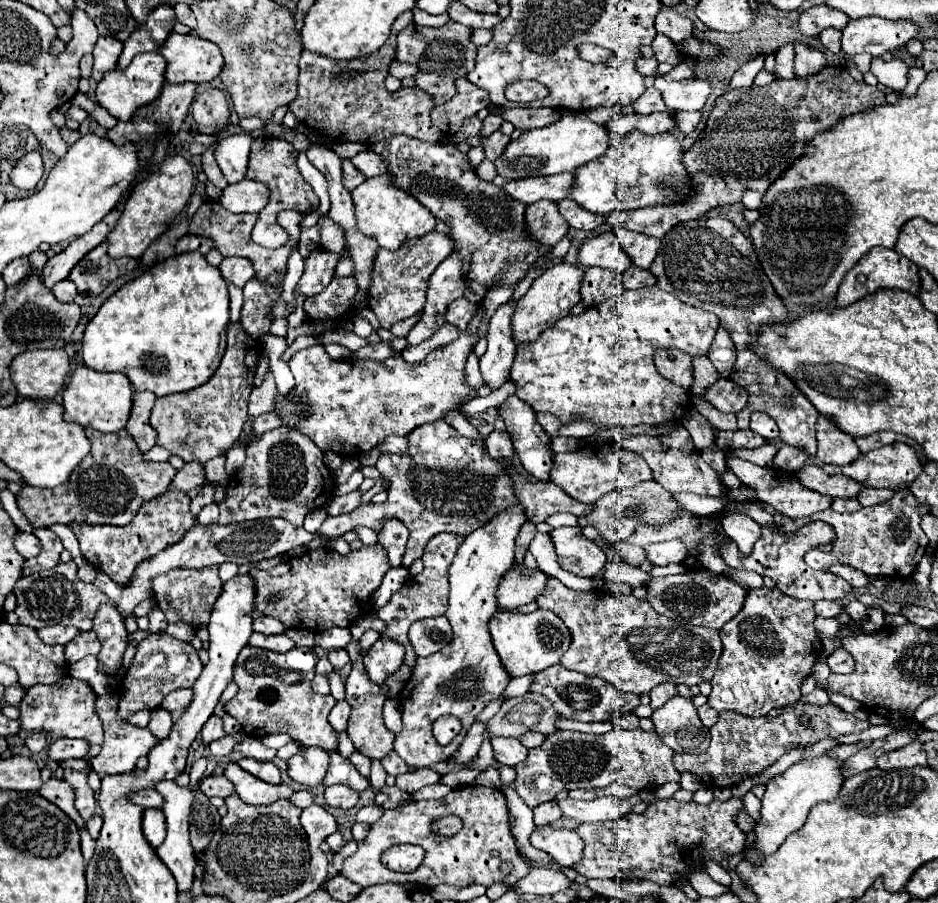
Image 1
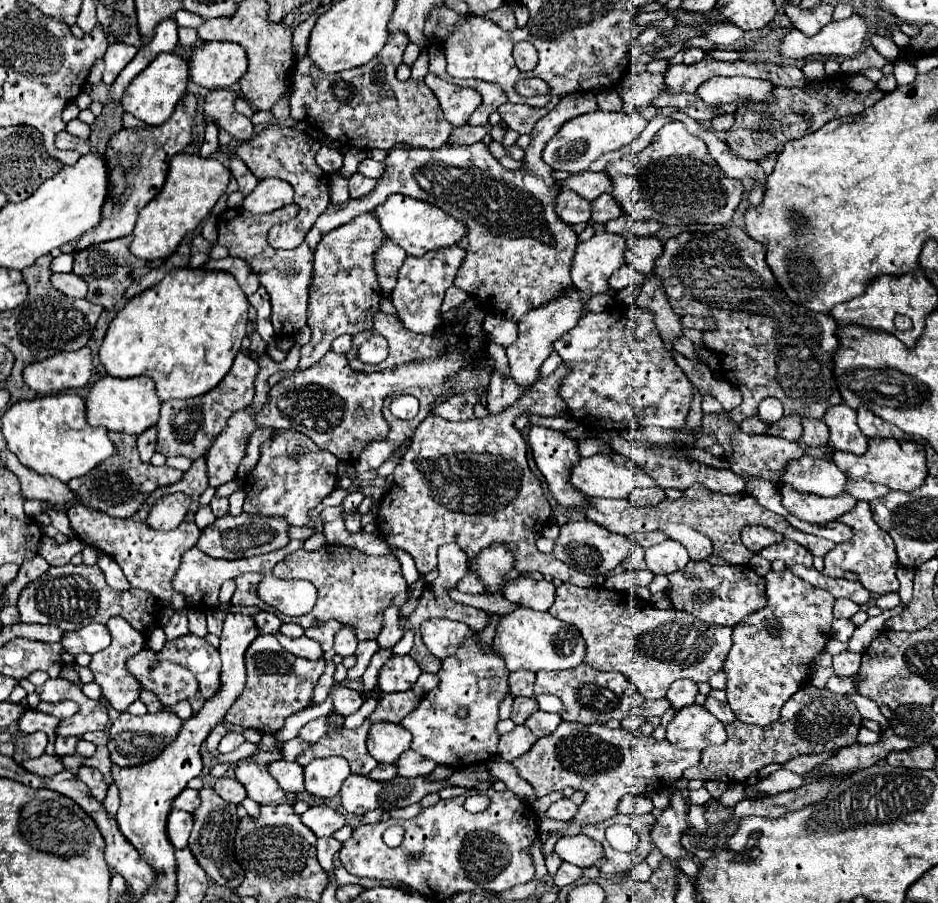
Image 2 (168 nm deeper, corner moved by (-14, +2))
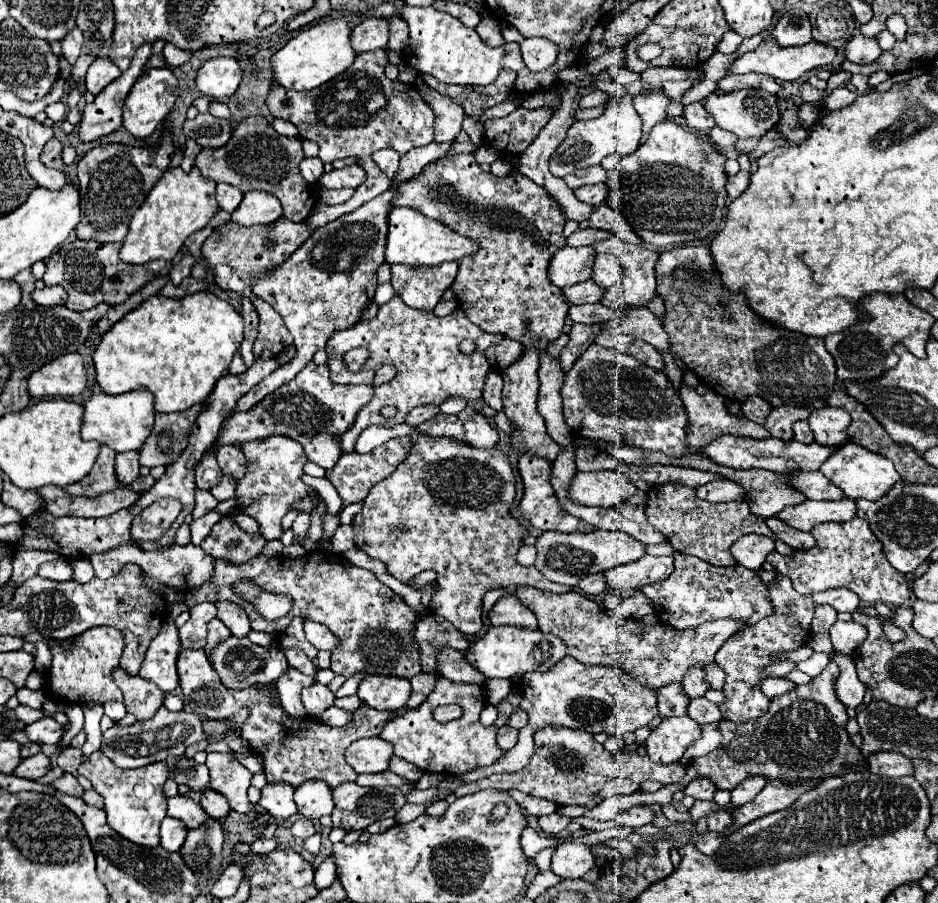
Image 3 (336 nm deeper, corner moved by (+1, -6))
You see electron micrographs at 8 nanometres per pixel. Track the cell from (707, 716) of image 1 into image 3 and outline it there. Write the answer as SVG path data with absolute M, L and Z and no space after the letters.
M704 696L702 698L694 698L688 706L688 716L692 720L696 720L698 724L708 724L708 722L720 722L722 720L722 714L720 714L720 708L716 704L712 704L710 700L706 700Z

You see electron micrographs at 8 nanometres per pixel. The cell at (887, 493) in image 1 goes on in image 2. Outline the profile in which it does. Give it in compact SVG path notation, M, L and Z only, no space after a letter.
M851 480L847 486L847 492L851 492L857 500L871 502L875 498L883 498L889 494L889 488L883 484L871 484L865 480Z

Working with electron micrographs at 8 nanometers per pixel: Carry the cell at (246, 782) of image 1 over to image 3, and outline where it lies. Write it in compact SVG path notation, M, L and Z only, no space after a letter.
M210 752L206 766L210 772L210 788L226 796L232 810L246 814L256 808L246 794L252 774L238 760L228 754Z

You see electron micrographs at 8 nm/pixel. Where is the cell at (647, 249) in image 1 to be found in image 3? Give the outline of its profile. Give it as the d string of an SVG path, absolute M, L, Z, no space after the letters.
M596 254L596 260L592 264L592 280L600 286L600 288L610 288L616 282L620 282L624 270L618 264L616 256L612 254Z

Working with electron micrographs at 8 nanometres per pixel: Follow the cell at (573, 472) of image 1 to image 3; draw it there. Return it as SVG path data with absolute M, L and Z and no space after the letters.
M616 470L578 472L572 480L572 500L584 506L612 508L634 494L636 486Z

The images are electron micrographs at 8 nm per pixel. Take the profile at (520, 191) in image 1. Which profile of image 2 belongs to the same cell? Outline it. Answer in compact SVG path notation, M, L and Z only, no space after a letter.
M579 172L557 182L559 188L569 188L585 200L595 200L597 196L611 192L611 180L605 172Z

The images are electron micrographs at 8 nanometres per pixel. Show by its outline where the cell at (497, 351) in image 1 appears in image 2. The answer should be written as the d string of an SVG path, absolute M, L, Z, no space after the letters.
M499 372L491 374L491 382L487 388L487 410L499 412L511 406L517 398L523 396L523 386L519 386L511 376L503 376Z

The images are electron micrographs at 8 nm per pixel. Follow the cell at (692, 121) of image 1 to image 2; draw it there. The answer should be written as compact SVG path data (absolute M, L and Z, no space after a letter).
M719 114L719 116L715 116L713 120L711 120L711 130L715 130L715 132L725 132L725 130L729 130L731 126L733 126L733 114Z

